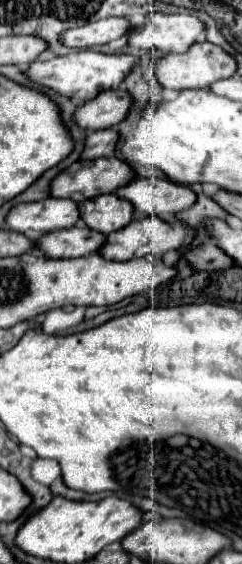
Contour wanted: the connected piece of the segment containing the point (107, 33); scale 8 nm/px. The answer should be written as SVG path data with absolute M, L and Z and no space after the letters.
M109 17L109 19L101 19L77 29L67 29L65 33L61 33L61 43L73 49L105 45L113 39L123 37L127 31L129 31L129 23L125 19Z

